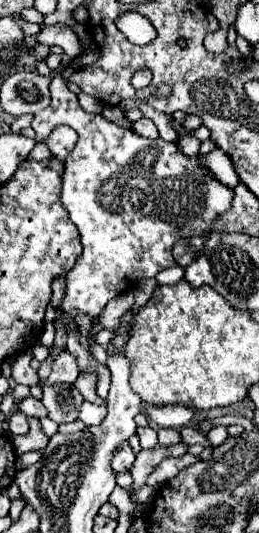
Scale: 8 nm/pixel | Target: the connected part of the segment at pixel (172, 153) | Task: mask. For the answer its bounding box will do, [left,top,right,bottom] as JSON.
[31,72,234,402]

